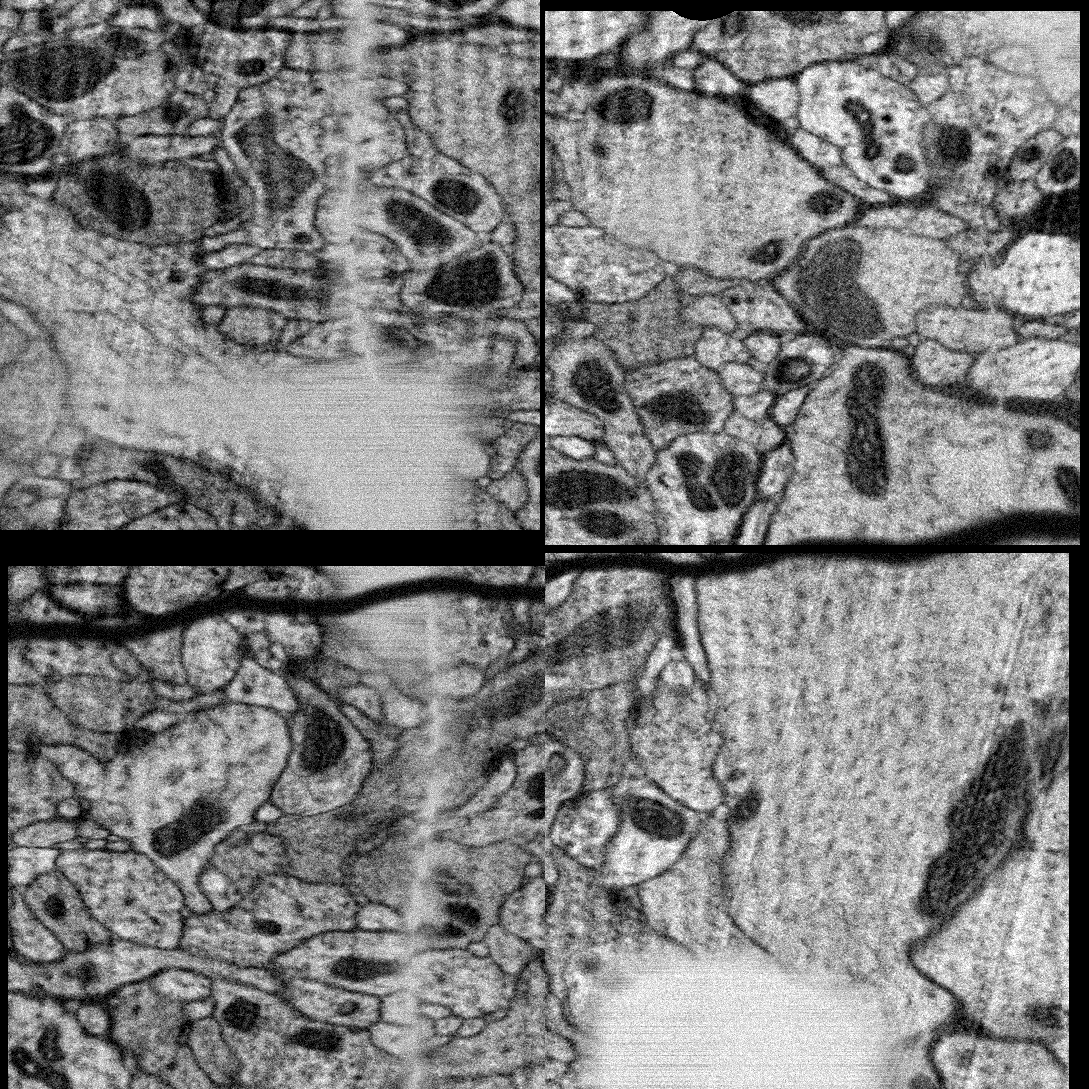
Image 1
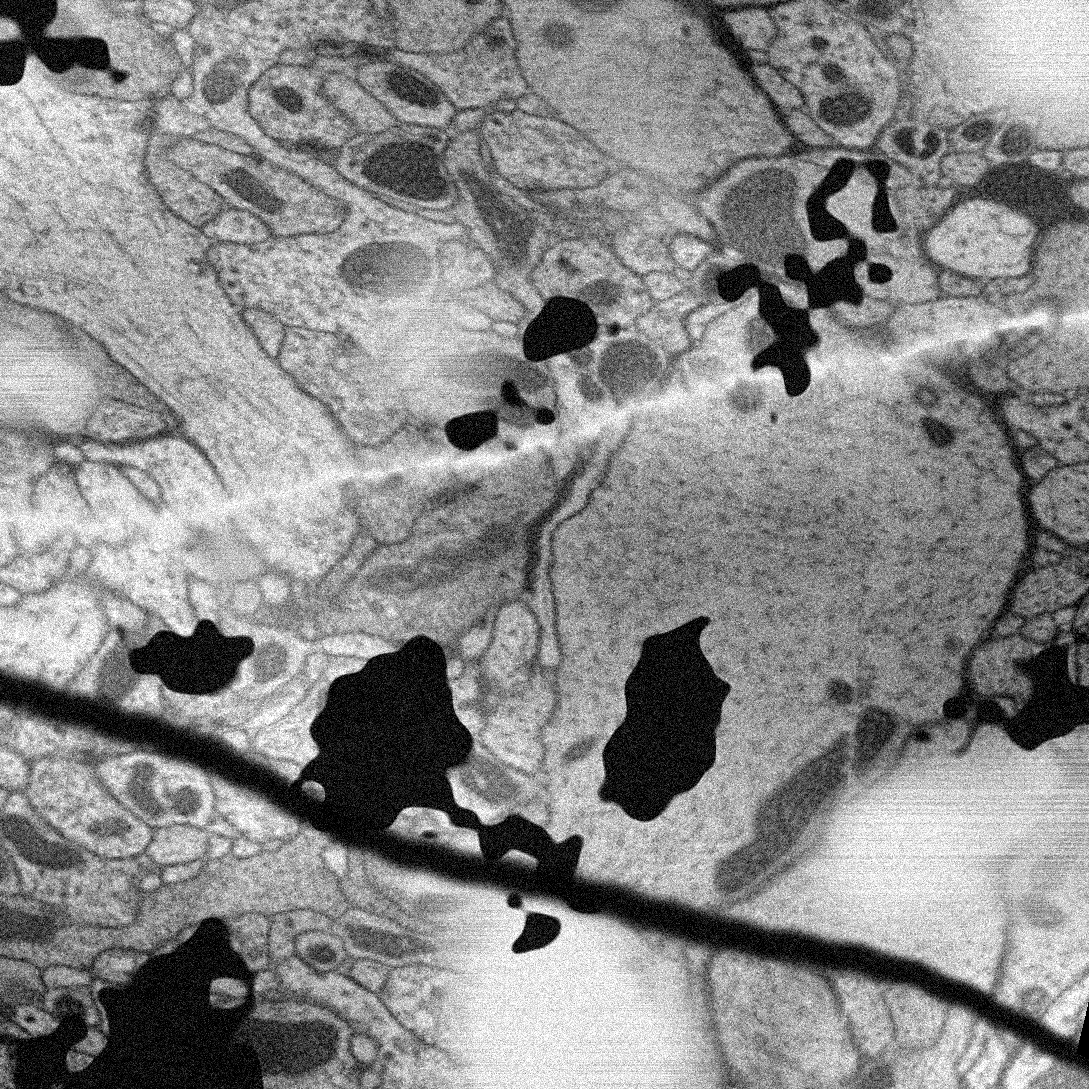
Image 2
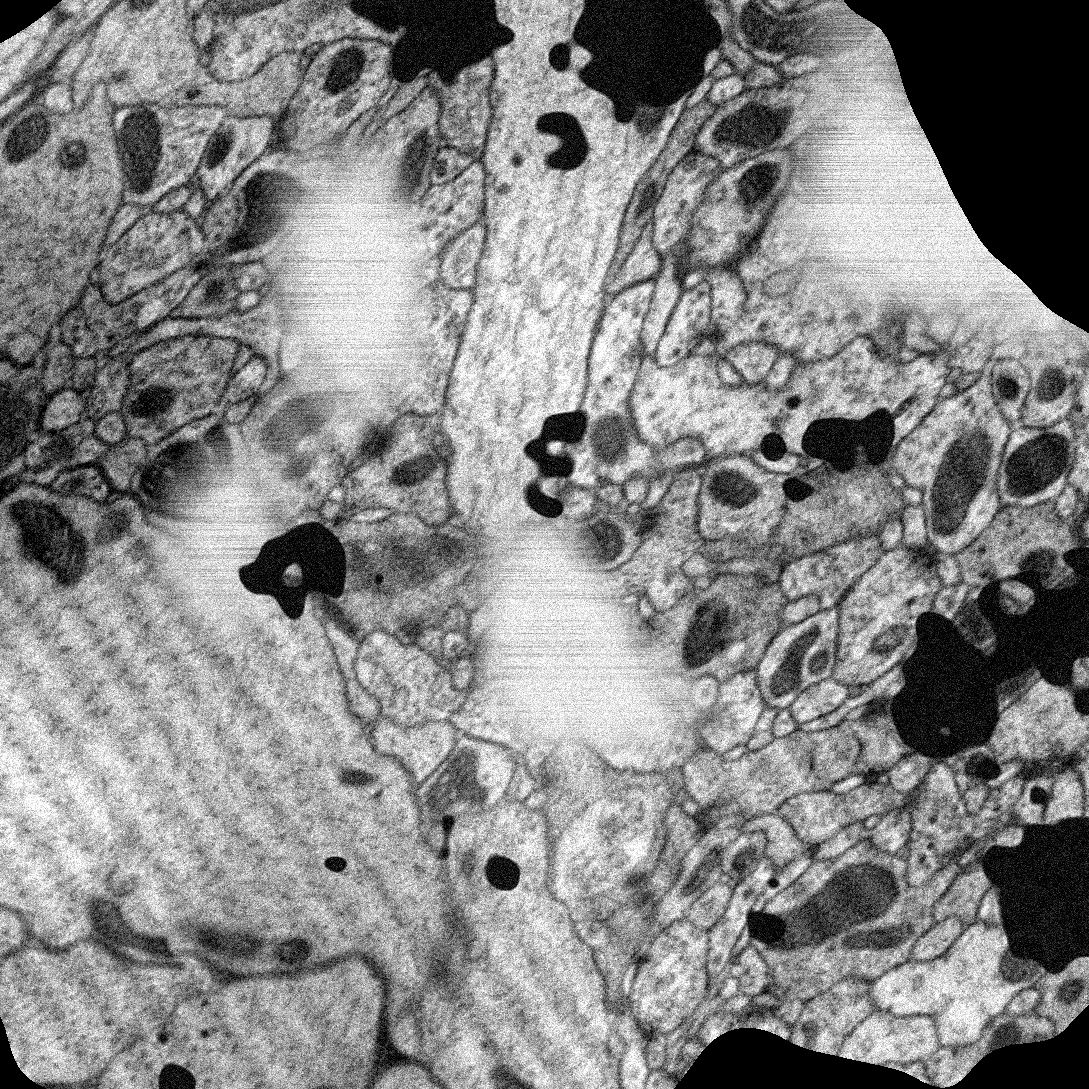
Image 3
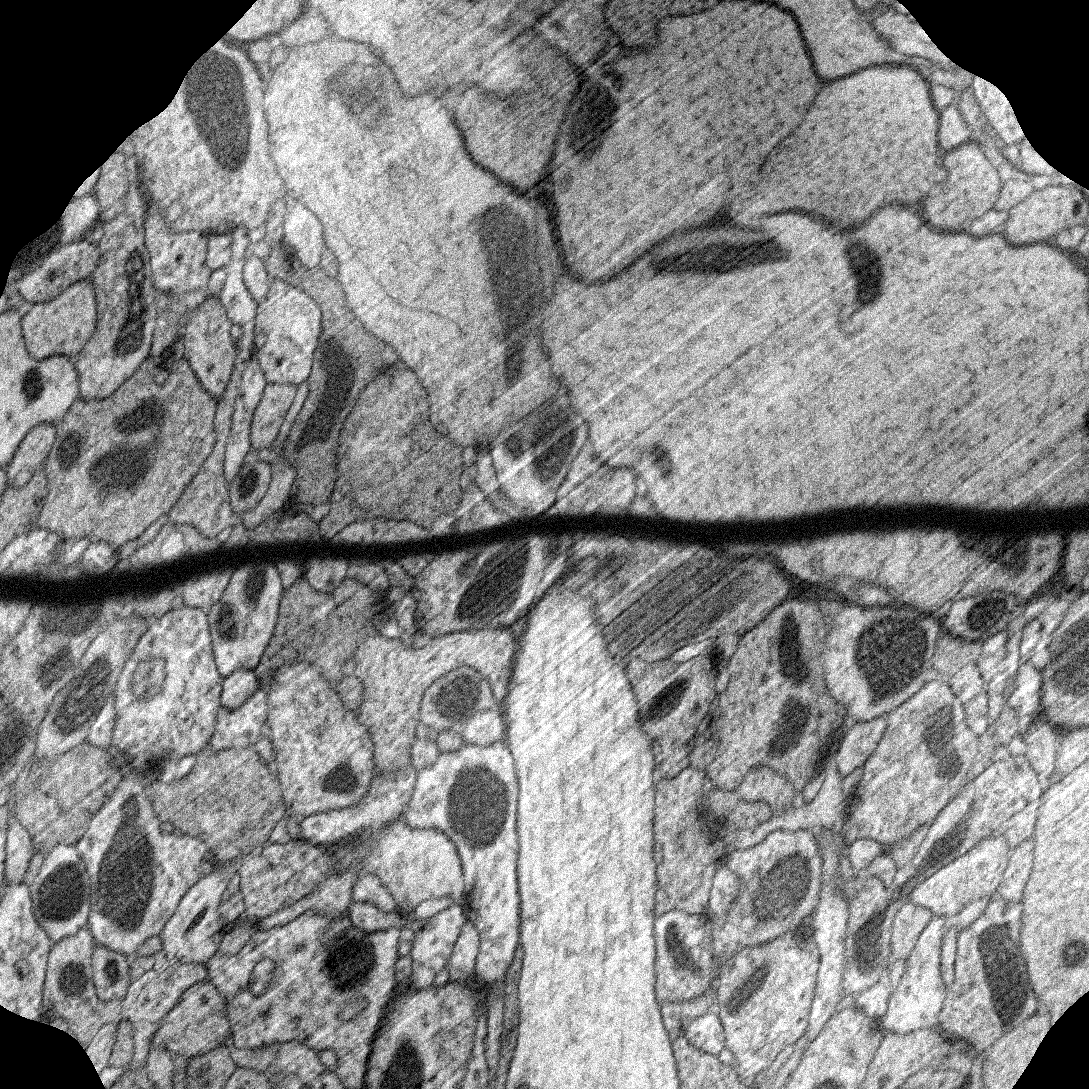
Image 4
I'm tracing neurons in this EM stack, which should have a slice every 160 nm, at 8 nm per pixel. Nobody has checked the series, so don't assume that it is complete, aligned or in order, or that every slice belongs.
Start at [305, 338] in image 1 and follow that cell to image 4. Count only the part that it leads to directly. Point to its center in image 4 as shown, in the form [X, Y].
[704, 1032]

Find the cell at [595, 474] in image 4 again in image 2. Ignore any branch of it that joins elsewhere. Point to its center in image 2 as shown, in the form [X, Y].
[510, 730]

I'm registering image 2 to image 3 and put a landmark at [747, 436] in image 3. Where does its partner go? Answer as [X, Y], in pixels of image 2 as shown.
[88, 647]

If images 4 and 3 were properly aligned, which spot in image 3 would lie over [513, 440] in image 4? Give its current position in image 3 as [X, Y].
[474, 819]

